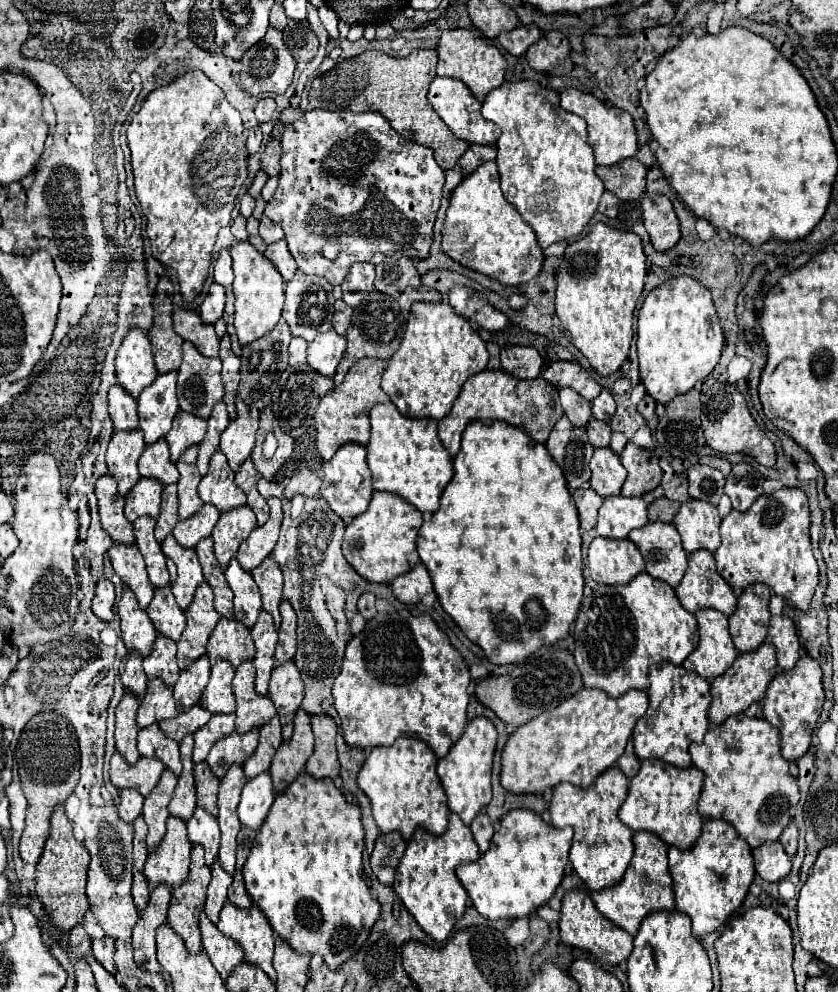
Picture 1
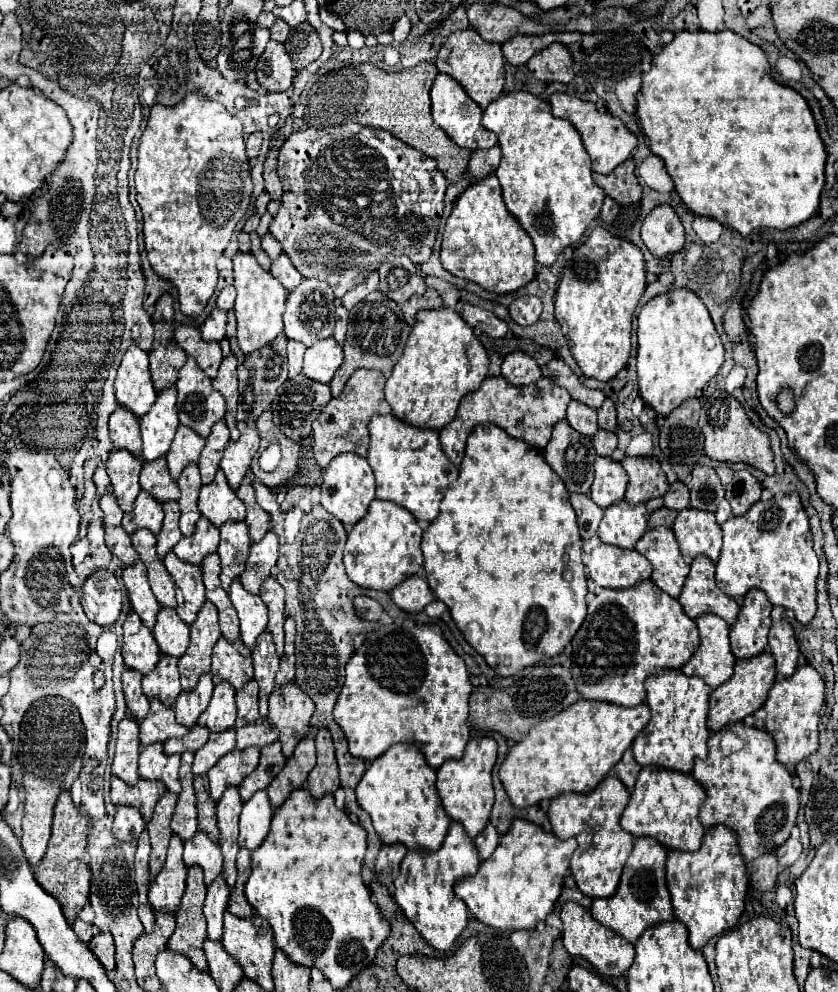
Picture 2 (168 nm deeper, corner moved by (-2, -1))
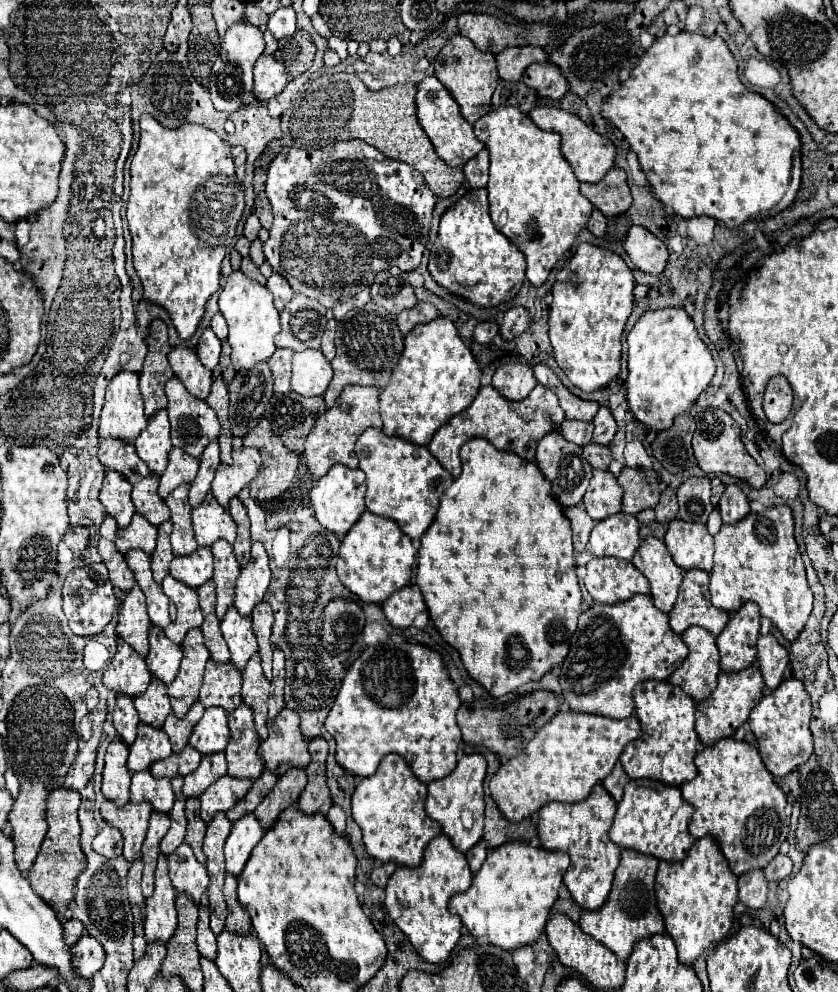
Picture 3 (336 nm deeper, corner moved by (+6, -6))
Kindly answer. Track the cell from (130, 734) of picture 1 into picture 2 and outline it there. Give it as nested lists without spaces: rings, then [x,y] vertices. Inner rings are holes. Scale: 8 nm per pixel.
[[[126,715],[118,725],[118,741],[116,741],[116,755],[112,763],[112,775],[122,779],[128,785],[138,783],[138,755],[140,755],[140,741],[138,741],[138,723]]]

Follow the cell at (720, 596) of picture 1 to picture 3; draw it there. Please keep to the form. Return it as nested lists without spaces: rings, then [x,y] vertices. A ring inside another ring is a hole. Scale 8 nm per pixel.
[[[688,570],[684,574],[678,600],[670,610],[670,626],[678,634],[682,634],[690,626],[702,626],[714,636],[724,630],[728,614],[712,606],[708,582],[710,576],[704,570]]]

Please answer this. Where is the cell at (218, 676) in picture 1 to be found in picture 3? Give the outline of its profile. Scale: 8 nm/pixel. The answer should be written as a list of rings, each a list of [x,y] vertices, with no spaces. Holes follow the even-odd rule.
[[[206,708],[200,722],[194,726],[190,736],[190,744],[202,754],[222,752],[230,740],[228,732],[228,712],[224,708]]]

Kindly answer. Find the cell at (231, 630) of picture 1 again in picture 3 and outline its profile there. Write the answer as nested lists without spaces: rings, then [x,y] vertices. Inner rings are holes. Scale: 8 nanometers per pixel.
[[[210,658],[206,664],[204,682],[202,682],[198,700],[206,708],[222,706],[224,710],[230,712],[242,704],[240,688],[242,688],[242,672],[236,670],[232,662],[220,664]]]

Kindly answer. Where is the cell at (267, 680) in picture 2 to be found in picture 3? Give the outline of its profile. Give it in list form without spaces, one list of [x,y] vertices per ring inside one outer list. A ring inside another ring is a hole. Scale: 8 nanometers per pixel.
[[[254,654],[246,668],[242,670],[242,700],[254,710],[254,724],[256,724],[256,732],[260,736],[260,740],[264,740],[264,736],[268,734],[266,730],[266,718],[268,718],[268,710],[266,710],[266,700],[270,694],[270,680],[264,676],[262,672],[262,660],[260,654]]]

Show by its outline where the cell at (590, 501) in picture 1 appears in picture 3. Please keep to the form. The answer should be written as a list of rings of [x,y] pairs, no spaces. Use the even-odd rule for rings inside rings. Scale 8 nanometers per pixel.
[[[582,504],[564,508],[564,512],[566,512],[566,516],[568,516],[570,524],[572,524],[572,532],[574,532],[574,550],[576,550],[576,552],[586,550],[590,530],[594,528],[594,520],[584,512],[584,506],[582,506]]]

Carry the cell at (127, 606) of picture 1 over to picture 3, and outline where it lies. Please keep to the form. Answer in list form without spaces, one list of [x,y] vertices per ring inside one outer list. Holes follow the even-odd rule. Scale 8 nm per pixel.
[[[118,638],[118,652],[102,676],[104,684],[116,694],[128,694],[134,698],[148,688],[150,678],[152,674],[146,666],[146,658],[138,656],[128,642]]]

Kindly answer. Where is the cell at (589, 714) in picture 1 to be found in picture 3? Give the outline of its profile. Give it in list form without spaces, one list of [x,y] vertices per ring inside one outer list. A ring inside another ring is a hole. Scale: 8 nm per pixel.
[[[558,712],[546,722],[518,758],[510,758],[498,768],[490,780],[490,792],[506,820],[520,822],[532,812],[540,810],[548,800],[558,802],[580,802],[592,786],[600,784],[614,768],[624,746],[640,738],[640,722],[636,716],[614,720],[600,714],[580,712]]]

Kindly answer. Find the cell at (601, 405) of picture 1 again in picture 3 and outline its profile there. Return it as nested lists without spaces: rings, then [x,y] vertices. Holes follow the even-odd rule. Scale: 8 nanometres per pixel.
[[[602,406],[592,422],[594,422],[594,438],[592,438],[592,442],[610,444],[614,434],[616,434],[616,420],[612,418],[610,410],[606,406]]]

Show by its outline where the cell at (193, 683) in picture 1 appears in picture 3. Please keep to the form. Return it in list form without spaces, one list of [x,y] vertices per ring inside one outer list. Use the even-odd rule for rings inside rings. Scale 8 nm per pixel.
[[[196,700],[184,718],[178,718],[174,714],[170,714],[166,718],[166,722],[164,722],[162,728],[170,736],[170,742],[172,742],[172,750],[174,752],[180,752],[188,744],[188,736],[192,734],[192,728],[202,718],[202,714],[204,714],[204,706]]]

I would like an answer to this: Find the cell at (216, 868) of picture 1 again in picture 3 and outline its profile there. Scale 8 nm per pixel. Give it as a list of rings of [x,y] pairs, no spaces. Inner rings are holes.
[[[202,898],[200,902],[200,918],[198,918],[198,950],[204,958],[214,960],[216,958],[216,934],[210,930],[210,922],[208,922],[208,906],[204,904],[206,900]]]

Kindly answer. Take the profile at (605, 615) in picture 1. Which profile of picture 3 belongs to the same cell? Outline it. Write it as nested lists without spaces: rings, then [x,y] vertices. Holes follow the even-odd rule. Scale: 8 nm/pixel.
[[[636,594],[618,604],[596,602],[580,614],[570,652],[562,662],[562,696],[576,712],[628,718],[634,714],[634,686],[650,678],[668,680],[686,656],[684,640],[670,628],[668,614],[654,606],[650,594]]]

